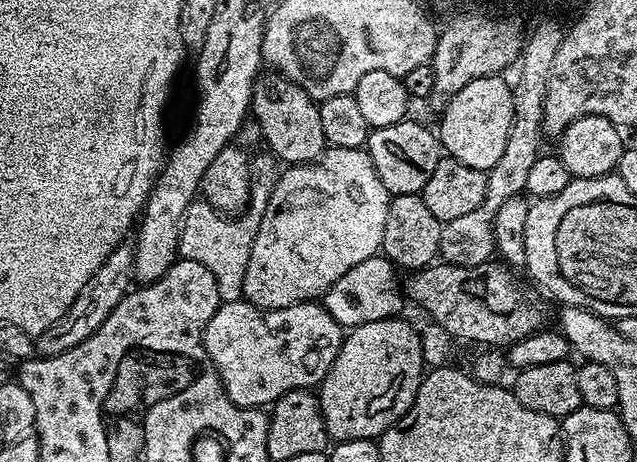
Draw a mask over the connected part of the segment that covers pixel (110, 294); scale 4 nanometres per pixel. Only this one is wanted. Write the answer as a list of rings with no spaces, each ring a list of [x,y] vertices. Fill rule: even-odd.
[[[124,241],[113,249],[113,253],[109,253],[109,257],[105,257],[101,269],[97,269],[97,273],[93,273],[93,277],[89,277],[89,281],[85,281],[81,293],[77,293],[73,305],[69,305],[67,312],[44,335],[34,336],[33,343],[39,350],[36,352],[40,356],[60,355],[73,349],[73,345],[81,345],[81,341],[89,338],[103,324],[105,317],[109,317],[109,313],[113,313],[115,306],[127,294],[133,281],[134,269],[135,248],[130,242]]]

